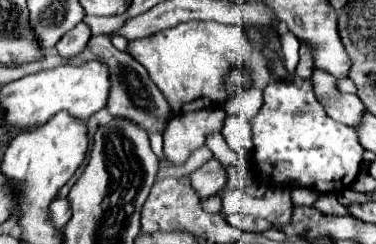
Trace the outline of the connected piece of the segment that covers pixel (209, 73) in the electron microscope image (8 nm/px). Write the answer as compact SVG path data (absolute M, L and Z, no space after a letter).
M185 22L173 28L167 28L149 38L129 42L131 56L141 62L151 80L163 92L173 112L191 112L199 108L207 108L215 102L225 102L227 92L219 82L223 82L223 74L231 70L231 62L243 62L251 74L255 74L253 86L265 88L271 80L265 68L263 52L251 42L245 30L239 26L219 24L219 22Z

